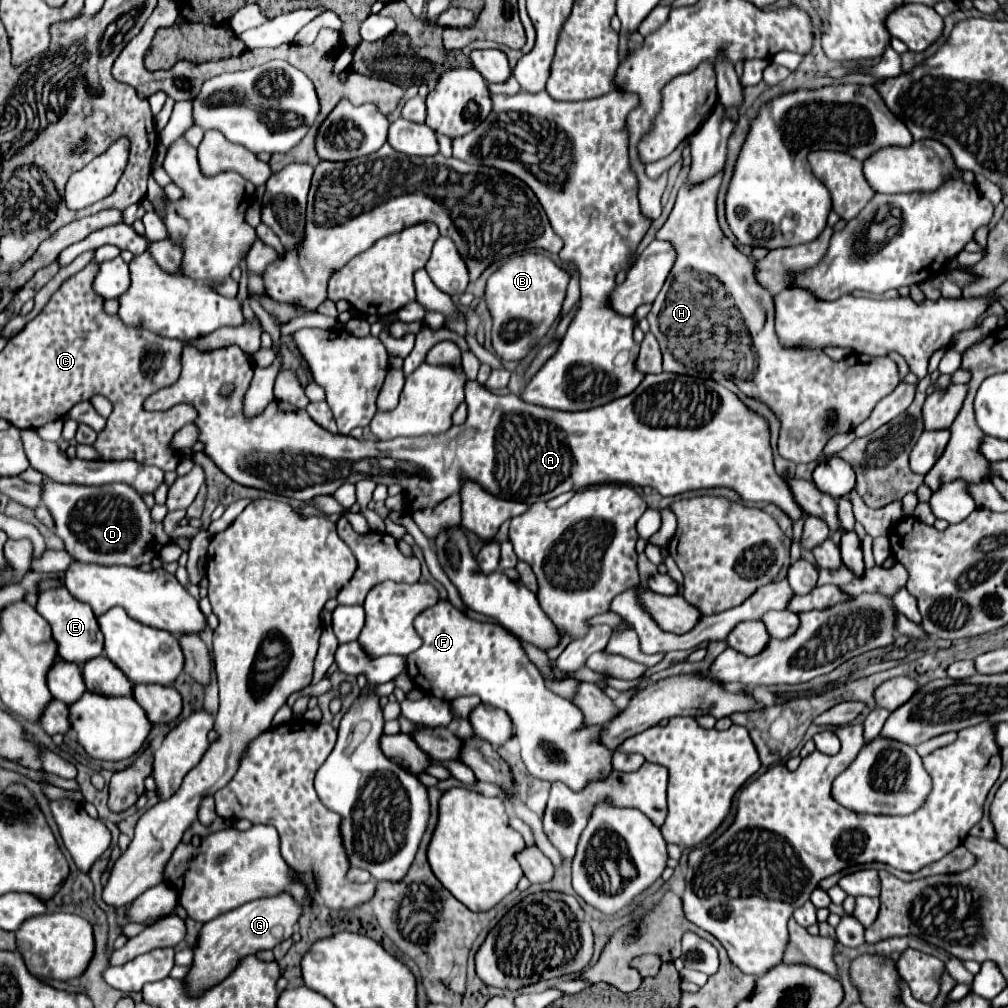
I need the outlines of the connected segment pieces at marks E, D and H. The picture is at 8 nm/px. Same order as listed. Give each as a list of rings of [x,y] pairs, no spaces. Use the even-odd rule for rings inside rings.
[[[52,588],[52,590],[42,592],[38,596],[36,610],[52,626],[54,638],[60,644],[60,658],[64,658],[66,662],[84,666],[84,662],[90,662],[104,654],[104,636],[102,636],[96,616],[92,614],[92,608],[88,604],[82,604],[76,598],[72,598],[72,594],[66,588]]]
[[[46,478],[42,484],[42,504],[54,518],[56,536],[64,540],[66,550],[78,562],[140,566],[156,558],[160,548],[170,542],[162,524],[152,522],[142,496],[124,484],[78,486]]]
[[[724,170],[700,184],[690,184],[686,180],[678,190],[676,204],[666,224],[656,234],[660,240],[676,244],[678,258],[672,268],[672,276],[668,276],[666,286],[654,300],[646,320],[650,324],[650,332],[660,342],[666,372],[734,380],[744,394],[766,402],[782,420],[778,440],[780,456],[796,464],[812,462],[822,454],[822,448],[832,436],[852,432],[872,414],[874,406],[900,384],[898,366],[888,356],[850,354],[848,358],[834,362],[824,354],[824,350],[788,350],[780,346],[774,332],[772,296],[754,280],[754,264],[750,258],[742,254],[720,230],[716,218],[716,196],[722,186],[722,176]],[[832,412],[836,412],[834,422],[828,418]]]

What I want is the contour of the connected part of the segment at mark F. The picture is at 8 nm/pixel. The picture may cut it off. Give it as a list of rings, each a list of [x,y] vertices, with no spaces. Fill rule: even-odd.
[[[440,598],[434,606],[426,608],[424,614],[416,616],[414,628],[422,638],[422,646],[408,656],[408,676],[412,678],[414,686],[448,702],[458,696],[475,694],[482,700],[482,704],[490,704],[506,710],[516,728],[516,738],[522,748],[522,762],[526,764],[532,776],[548,782],[560,780],[572,790],[580,792],[588,784],[606,780],[612,774],[614,750],[604,746],[600,740],[604,726],[586,724],[584,714],[572,702],[550,692],[544,684],[542,672],[536,668],[536,664],[530,662],[520,640],[512,632],[508,632],[504,626],[492,624],[492,622],[476,622],[468,618],[462,610],[458,610],[450,600]],[[546,746],[552,750],[552,754],[546,752]]]

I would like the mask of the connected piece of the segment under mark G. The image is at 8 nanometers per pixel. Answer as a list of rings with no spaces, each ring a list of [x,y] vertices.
[[[280,894],[276,898],[258,898],[258,900],[246,902],[238,908],[206,922],[200,930],[200,936],[198,936],[198,942],[194,948],[192,970],[186,976],[188,992],[192,996],[200,994],[200,990],[224,980],[240,958],[244,958],[248,954],[256,954],[258,950],[266,950],[266,948],[272,950],[282,940],[290,938],[292,926],[298,920],[298,916],[302,914],[302,910],[304,910],[302,906],[296,906],[296,902],[292,902],[290,894]]]

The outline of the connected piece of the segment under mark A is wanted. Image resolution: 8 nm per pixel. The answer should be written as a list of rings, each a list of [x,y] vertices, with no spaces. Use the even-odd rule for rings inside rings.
[[[188,344],[182,352],[182,376],[176,384],[158,390],[146,402],[146,410],[166,410],[176,404],[188,402],[198,410],[196,424],[200,428],[200,440],[206,444],[206,454],[228,474],[234,482],[244,486],[274,490],[280,496],[296,498],[296,500],[312,500],[320,494],[334,494],[342,482],[358,482],[362,478],[372,478],[376,484],[400,484],[402,494],[408,500],[408,510],[424,510],[436,508],[446,498],[460,494],[462,482],[472,480],[480,484],[486,492],[494,496],[502,496],[504,500],[518,502],[548,502],[562,492],[568,490],[584,490],[596,484],[632,484],[632,486],[650,486],[656,488],[662,496],[676,496],[690,490],[704,488],[730,488],[740,494],[742,500],[750,502],[770,502],[776,504],[792,522],[806,520],[808,514],[796,502],[786,478],[776,474],[772,448],[770,448],[770,426],[768,420],[754,410],[750,410],[734,392],[724,388],[722,384],[710,382],[710,388],[718,392],[720,406],[716,414],[704,416],[696,426],[668,426],[668,418],[664,418],[666,404],[664,394],[668,382],[640,382],[638,388],[622,398],[616,398],[600,408],[582,410],[582,412],[562,412],[550,410],[534,404],[526,404],[514,394],[498,396],[492,394],[486,386],[476,380],[468,380],[464,386],[466,404],[468,404],[468,420],[460,426],[452,426],[452,430],[438,436],[424,438],[394,438],[394,440],[356,440],[344,434],[332,434],[316,424],[306,410],[300,410],[288,402],[274,400],[268,408],[254,418],[242,416],[242,398],[252,378],[252,362],[238,346],[224,346],[216,350],[198,350]],[[230,384],[234,386],[228,396],[222,396],[222,388]],[[392,460],[396,462],[394,472],[386,470],[384,464]]]

